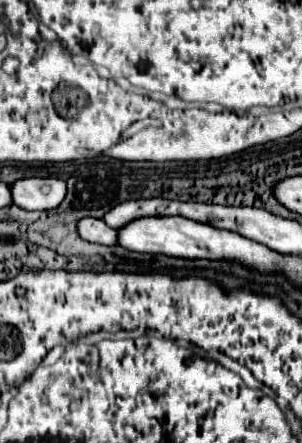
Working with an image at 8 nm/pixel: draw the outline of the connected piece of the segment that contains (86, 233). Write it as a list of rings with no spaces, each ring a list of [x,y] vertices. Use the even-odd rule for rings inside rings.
[[[82,219],[80,221],[80,237],[84,241],[90,241],[90,243],[98,243],[98,245],[118,245],[118,237],[116,237],[116,229],[108,227],[104,221],[100,219]]]

